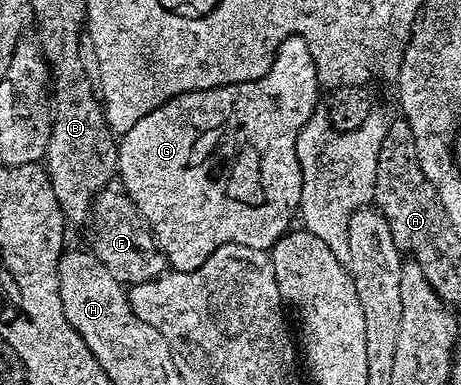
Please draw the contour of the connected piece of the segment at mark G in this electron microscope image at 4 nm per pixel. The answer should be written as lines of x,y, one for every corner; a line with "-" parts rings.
291,35
275,51
275,59
271,63
271,68
265,73
265,77
254,79
248,83
234,83
228,87
215,87
211,91
190,91
181,93
167,103
162,103
157,109
145,113
141,121
133,125
118,140
119,156
117,157
117,179
121,184
121,190
137,213
143,218
143,223
155,239
155,246
159,249
159,254
167,259
167,266
173,271
192,271
201,265
215,250
221,245
245,245
249,249
270,252
272,245
292,230
294,221
299,215
299,202
301,201
301,171
295,149
297,147
297,137
301,129
309,121
311,115
316,114
318,105
321,103
321,84
317,77
317,69
313,65
313,57
309,53
309,47
298,35

